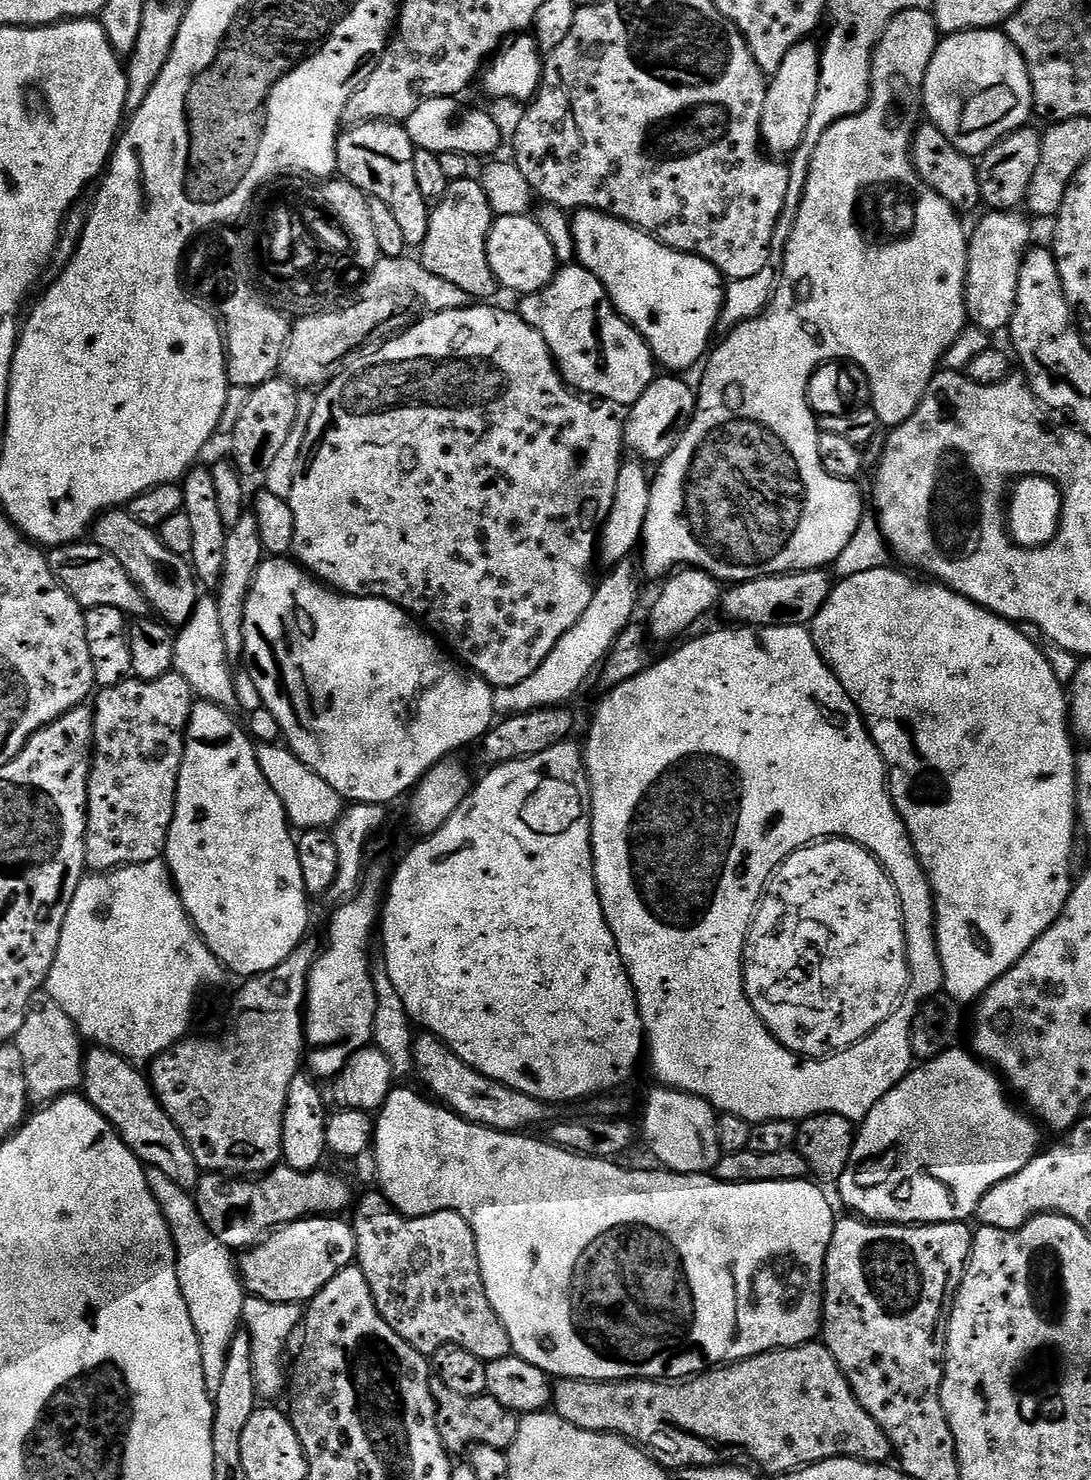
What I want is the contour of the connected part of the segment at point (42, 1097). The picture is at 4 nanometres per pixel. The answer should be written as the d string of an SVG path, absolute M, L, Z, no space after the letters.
M47 990L33 994L24 1014L22 1030L18 1030L14 1043L18 1054L22 1054L22 1070L26 1074L29 1097L35 1103L37 1100L37 1105L47 1106L59 1096L75 1093L83 1085L86 1048L82 1037L66 1010L50 998Z

